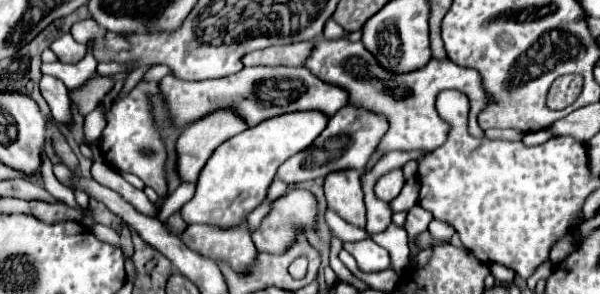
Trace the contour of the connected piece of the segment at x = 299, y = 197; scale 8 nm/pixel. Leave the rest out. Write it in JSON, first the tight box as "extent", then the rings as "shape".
{"extent":[250,190,318,252],"shape":[[[290,190],[272,202],[272,212],[250,234],[260,252],[284,252],[304,226],[314,226],[318,216],[316,198],[308,190]]]}

